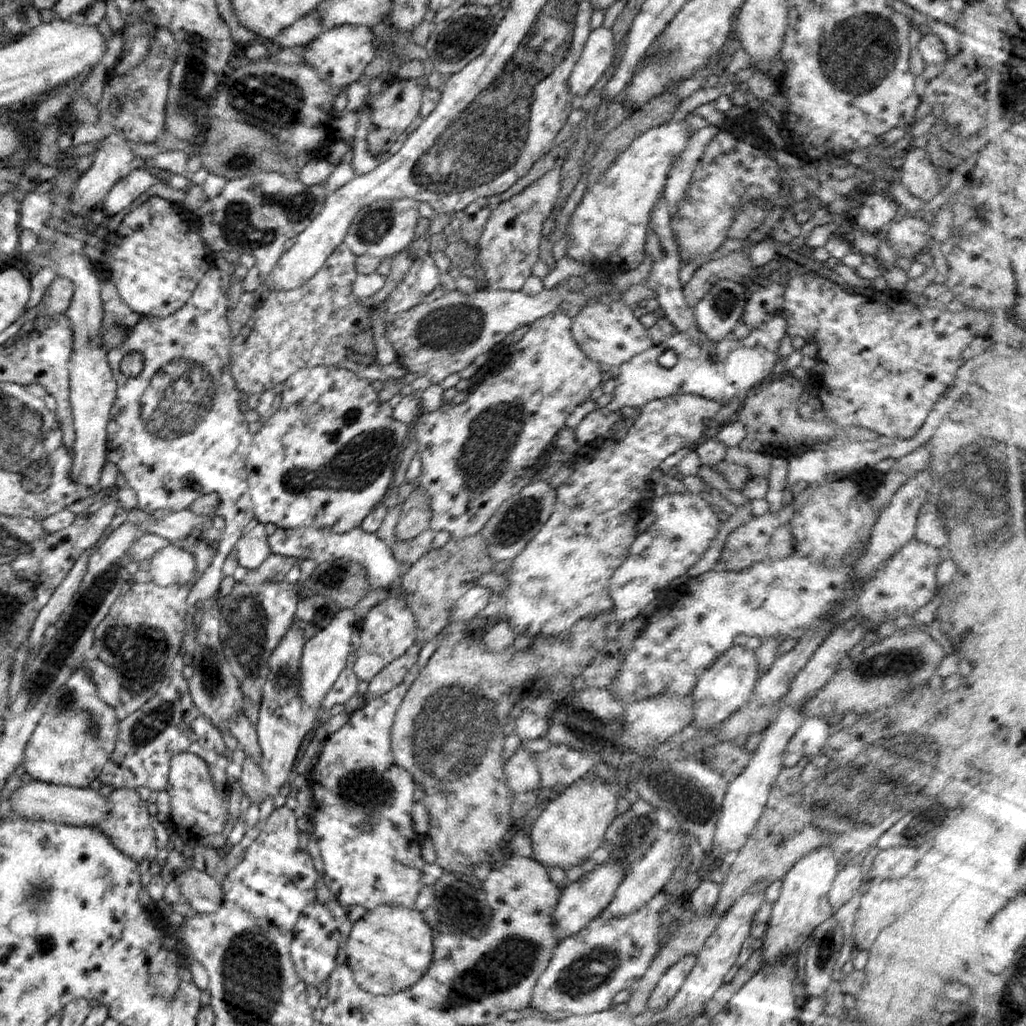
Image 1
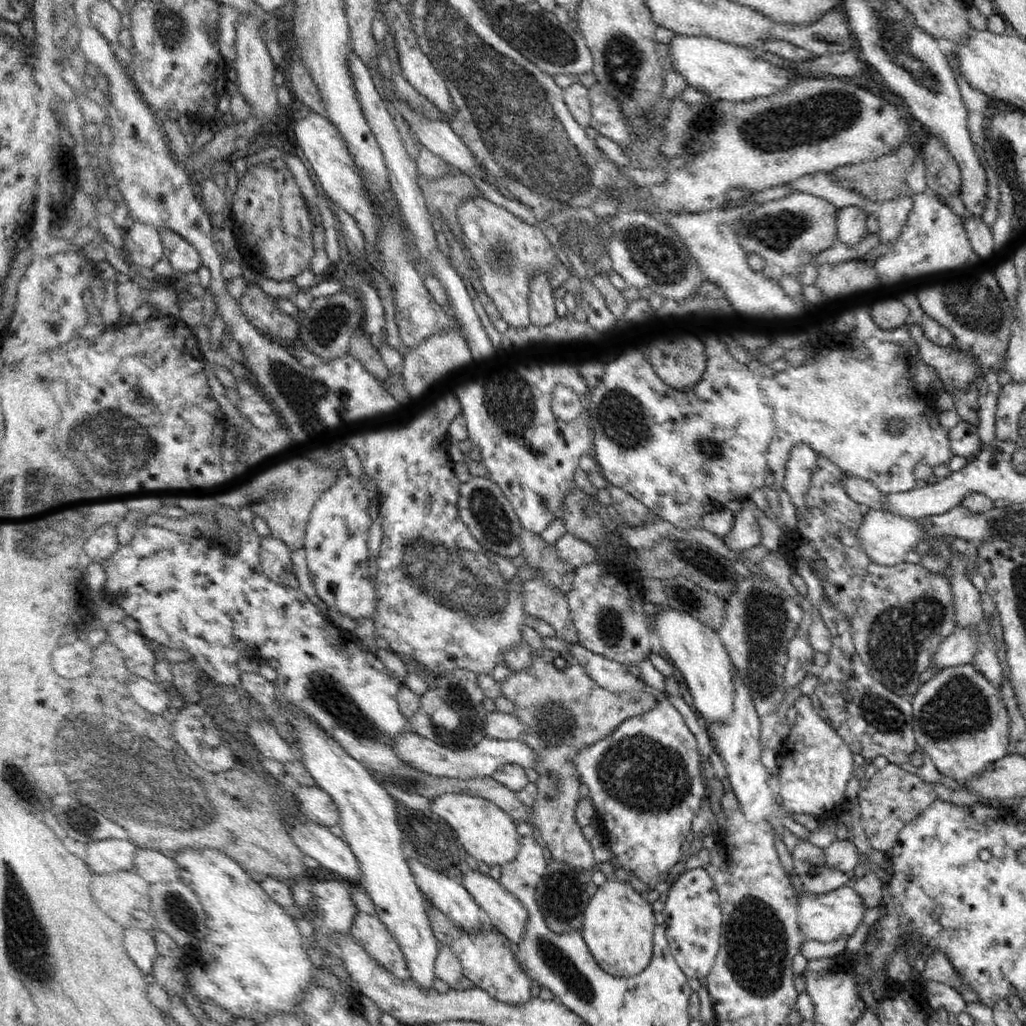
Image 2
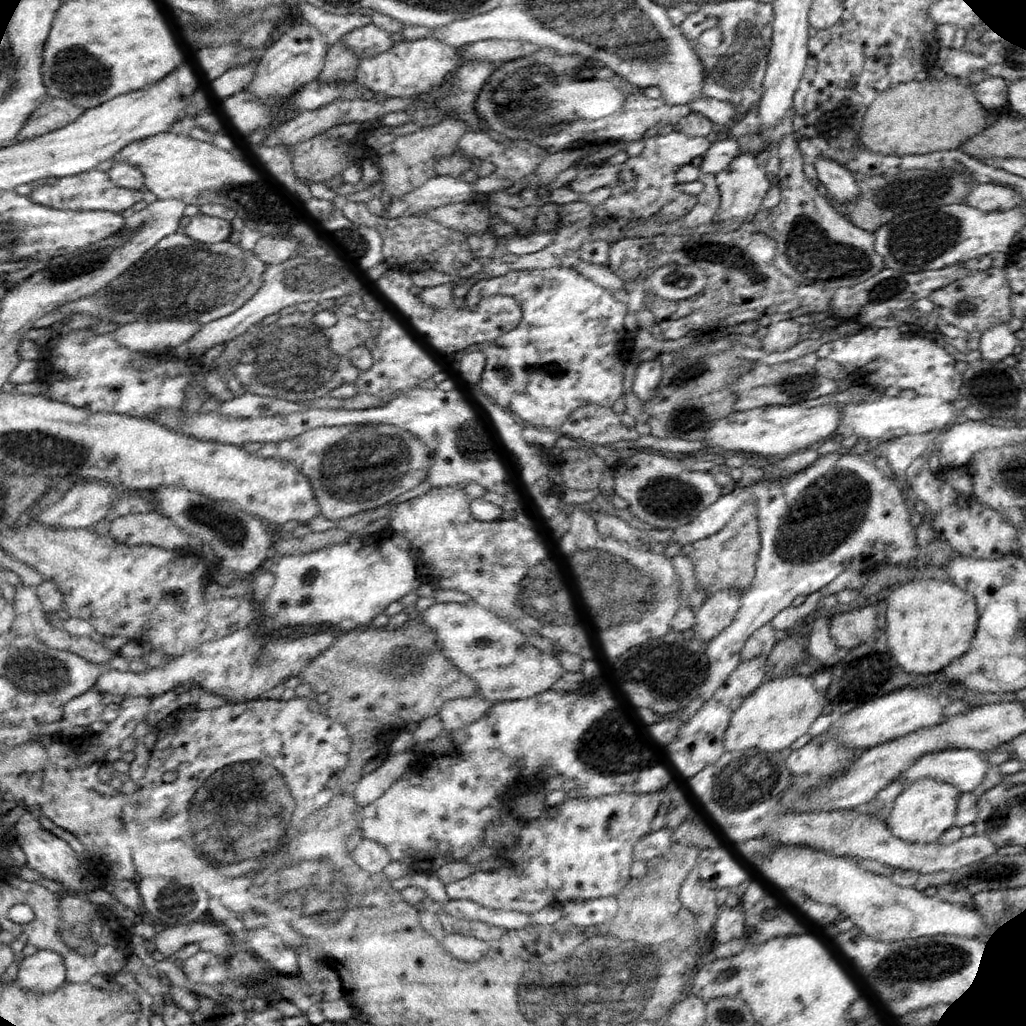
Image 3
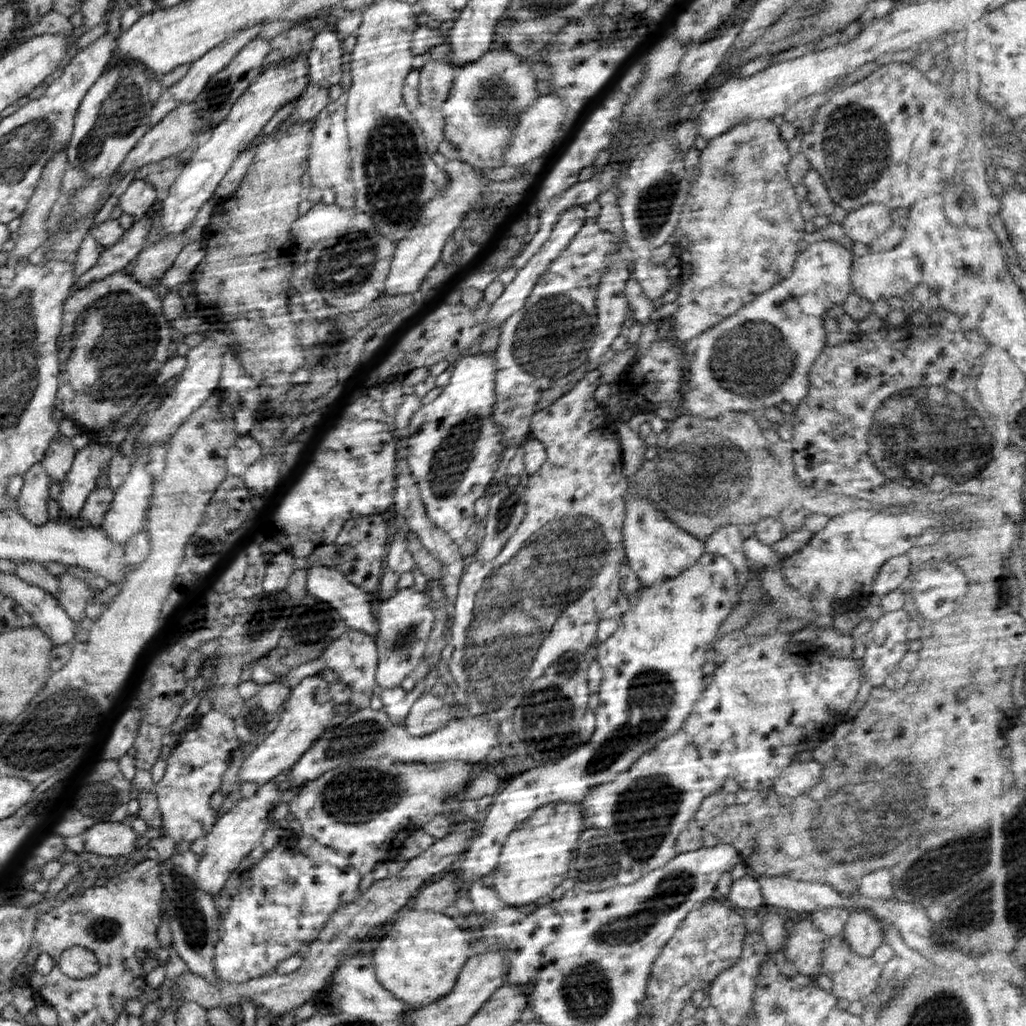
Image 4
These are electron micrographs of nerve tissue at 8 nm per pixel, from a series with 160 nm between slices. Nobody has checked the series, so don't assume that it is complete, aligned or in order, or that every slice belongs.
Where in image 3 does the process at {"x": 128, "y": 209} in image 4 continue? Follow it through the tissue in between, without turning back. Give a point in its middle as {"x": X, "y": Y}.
{"x": 366, "y": 43}

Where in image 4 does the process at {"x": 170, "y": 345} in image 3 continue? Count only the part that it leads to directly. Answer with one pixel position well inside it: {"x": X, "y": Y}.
{"x": 538, "y": 127}

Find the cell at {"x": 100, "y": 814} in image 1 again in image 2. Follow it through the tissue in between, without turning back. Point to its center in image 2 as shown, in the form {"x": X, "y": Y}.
{"x": 1010, "y": 777}

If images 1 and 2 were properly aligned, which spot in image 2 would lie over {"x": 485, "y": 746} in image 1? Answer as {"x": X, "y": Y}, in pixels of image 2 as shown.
{"x": 525, "y": 740}

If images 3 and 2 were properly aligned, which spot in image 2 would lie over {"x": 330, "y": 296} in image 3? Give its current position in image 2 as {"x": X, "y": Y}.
{"x": 573, "y": 263}

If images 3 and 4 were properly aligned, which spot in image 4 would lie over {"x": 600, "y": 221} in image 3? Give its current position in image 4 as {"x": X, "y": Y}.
{"x": 201, "y": 452}

